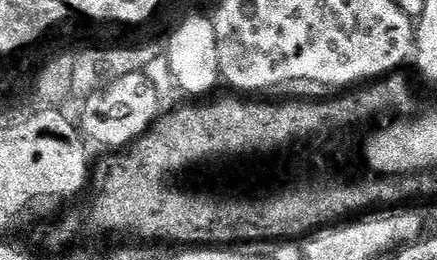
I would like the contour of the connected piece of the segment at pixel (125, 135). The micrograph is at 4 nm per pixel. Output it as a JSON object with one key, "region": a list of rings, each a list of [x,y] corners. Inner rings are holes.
{"region":[[[145,72],[124,75],[116,79],[99,92],[91,93],[87,104],[82,109],[82,129],[98,145],[103,145],[103,150],[117,151],[125,149],[126,146],[134,144],[160,116],[160,98],[156,87],[152,85],[152,79],[148,79]]]}

